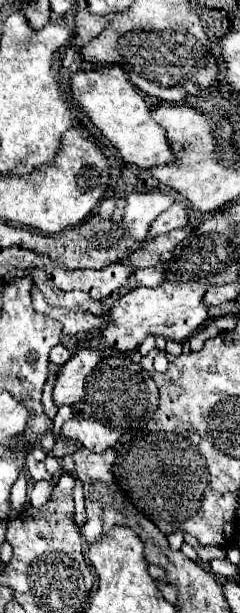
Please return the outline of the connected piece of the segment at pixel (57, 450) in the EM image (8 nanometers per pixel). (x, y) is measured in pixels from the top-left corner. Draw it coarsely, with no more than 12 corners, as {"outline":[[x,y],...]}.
{"outline":[[58,435],[52,455],[62,459],[80,447],[78,441],[70,441],[64,435]]}

